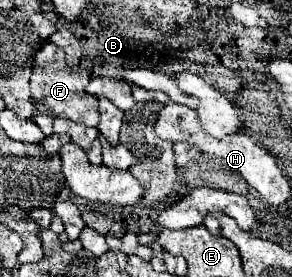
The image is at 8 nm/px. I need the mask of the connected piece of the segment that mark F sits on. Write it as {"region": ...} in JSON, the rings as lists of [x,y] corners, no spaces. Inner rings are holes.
{"region":[[[45,40],[33,58],[33,72],[29,78],[31,100],[37,104],[37,114],[49,114],[59,118],[69,118],[73,122],[83,122],[87,126],[99,124],[97,98],[85,92],[89,74],[81,68],[69,68],[65,62],[65,52],[53,42]]]}

